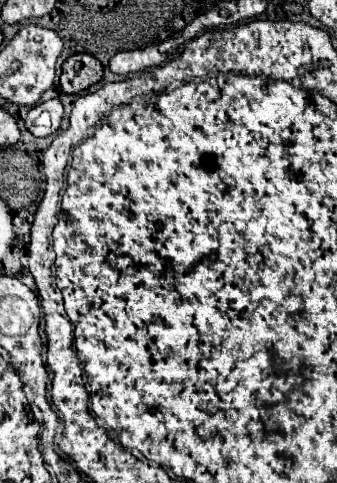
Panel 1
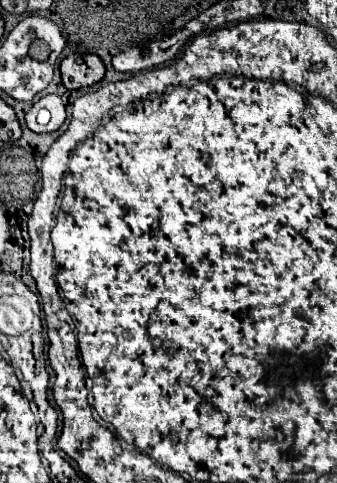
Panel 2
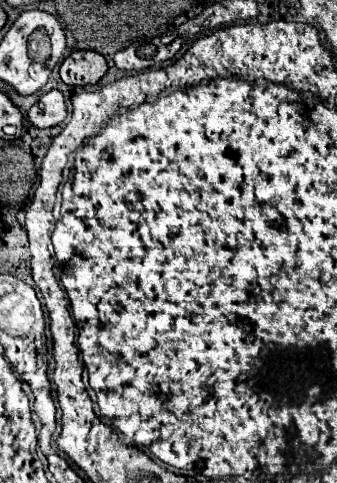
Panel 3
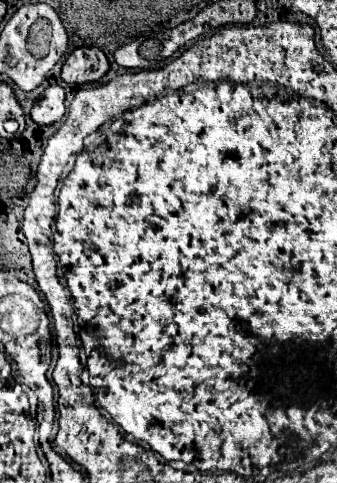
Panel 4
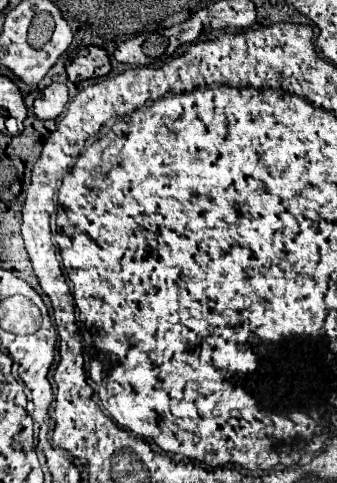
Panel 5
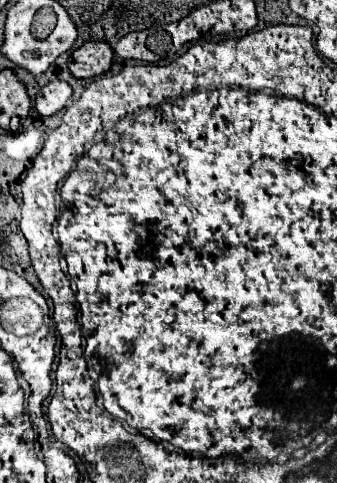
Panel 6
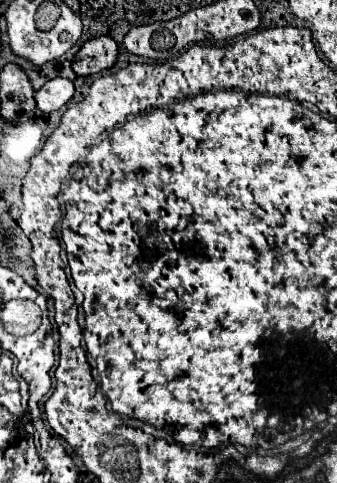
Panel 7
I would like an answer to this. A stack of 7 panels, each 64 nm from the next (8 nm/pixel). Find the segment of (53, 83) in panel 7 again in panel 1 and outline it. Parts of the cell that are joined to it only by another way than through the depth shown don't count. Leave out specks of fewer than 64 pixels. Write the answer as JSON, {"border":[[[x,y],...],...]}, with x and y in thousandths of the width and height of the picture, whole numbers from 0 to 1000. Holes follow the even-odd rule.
{"border":[[[154,203],[154,207],[119,211],[89,224],[77,240],[77,265],[101,282],[142,282],[178,265],[184,240],[190,240],[184,211],[172,203]]]}

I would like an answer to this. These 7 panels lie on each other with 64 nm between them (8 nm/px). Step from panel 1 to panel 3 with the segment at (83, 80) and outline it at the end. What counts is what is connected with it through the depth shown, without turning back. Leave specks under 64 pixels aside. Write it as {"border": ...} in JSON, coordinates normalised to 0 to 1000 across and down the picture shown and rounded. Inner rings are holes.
{"border":[[[226,104],[178,137],[178,161],[214,178],[285,174],[320,149],[320,133],[297,108]]]}

